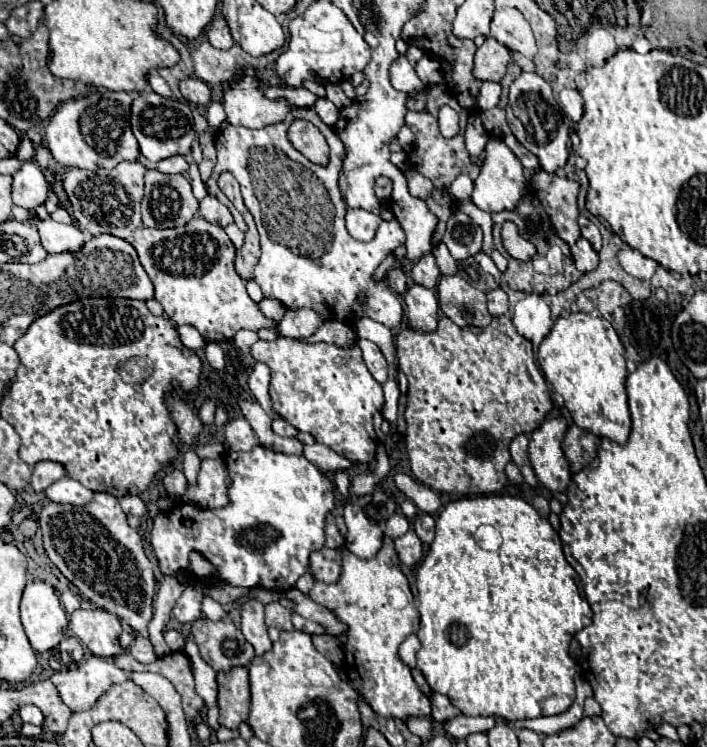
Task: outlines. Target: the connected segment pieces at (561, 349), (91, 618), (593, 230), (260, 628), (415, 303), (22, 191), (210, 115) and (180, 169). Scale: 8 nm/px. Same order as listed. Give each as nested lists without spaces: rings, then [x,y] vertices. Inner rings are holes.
[[[581,311],[571,313],[567,319],[557,319],[551,333],[543,339],[537,351],[537,361],[541,365],[545,379],[563,397],[565,407],[571,413],[571,419],[579,429],[589,431],[597,437],[607,437],[619,445],[627,443],[629,433],[631,433],[631,415],[629,415],[627,391],[625,391],[627,367],[625,367],[625,357],[623,357],[623,345],[607,319],[591,317]]]
[[[77,609],[69,617],[69,627],[93,655],[115,659],[123,653],[119,645],[119,635],[123,633],[121,621],[105,609]]]
[[[579,215],[579,227],[581,227],[581,235],[593,245],[595,251],[599,251],[601,249],[601,233],[599,233],[599,229],[583,215]]]
[[[249,599],[241,605],[241,631],[245,639],[255,647],[255,655],[263,655],[265,651],[271,649],[263,609],[265,605],[257,599]]]
[[[413,285],[405,293],[405,305],[407,305],[409,329],[423,331],[423,333],[435,331],[439,321],[439,301],[431,289]]]
[[[25,161],[13,175],[13,203],[25,209],[35,209],[47,199],[49,185],[45,175],[33,161]]]
[[[211,101],[211,103],[209,103],[209,107],[207,107],[207,121],[209,121],[209,125],[217,127],[223,119],[225,119],[223,103],[221,103],[221,101]]]
[[[173,155],[173,157],[167,157],[167,159],[159,161],[157,169],[161,173],[167,173],[167,175],[169,173],[181,173],[181,175],[185,175],[189,171],[189,163],[187,163],[187,159],[183,155]]]

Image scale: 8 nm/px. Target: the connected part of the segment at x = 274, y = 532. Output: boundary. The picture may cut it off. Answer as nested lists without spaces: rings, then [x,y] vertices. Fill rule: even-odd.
[[[263,445],[249,453],[229,451],[225,455],[233,485],[229,487],[229,505],[221,509],[201,509],[195,505],[181,505],[173,511],[159,513],[151,531],[153,553],[159,569],[169,575],[187,569],[189,551],[199,551],[217,567],[217,579],[235,587],[265,587],[273,591],[293,589],[297,579],[309,571],[309,553],[325,545],[325,517],[335,507],[335,487],[319,467],[299,455],[285,455]]]

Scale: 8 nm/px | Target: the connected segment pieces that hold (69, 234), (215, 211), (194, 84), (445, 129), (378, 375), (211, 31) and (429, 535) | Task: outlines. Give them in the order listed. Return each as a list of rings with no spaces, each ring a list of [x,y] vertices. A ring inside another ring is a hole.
[[[43,219],[43,221],[37,221],[37,229],[39,229],[41,243],[47,253],[81,251],[83,243],[87,243],[83,231],[75,225],[57,223],[53,219]]]
[[[207,195],[199,203],[199,215],[205,217],[209,223],[219,225],[219,227],[227,227],[229,223],[233,223],[231,211],[223,203],[219,203],[219,199],[215,195]]]
[[[187,77],[187,79],[183,79],[181,85],[179,85],[179,89],[181,89],[181,95],[183,95],[187,101],[195,103],[195,105],[207,105],[207,103],[211,101],[211,91],[209,91],[207,83],[203,83],[203,81],[197,79],[197,77]]]
[[[447,105],[439,109],[439,129],[445,137],[455,137],[459,133],[459,117]]]
[[[359,339],[359,347],[363,351],[363,361],[365,361],[367,369],[371,371],[371,375],[379,383],[385,383],[387,381],[387,359],[385,359],[383,351],[379,349],[379,345],[373,341],[367,341],[367,339]]]
[[[217,15],[217,17],[209,23],[205,35],[207,35],[207,41],[209,41],[215,49],[229,49],[229,47],[233,45],[233,39],[231,39],[231,33],[229,33],[229,27],[227,27],[227,21],[225,21],[221,15]]]
[[[419,513],[413,521],[413,531],[419,535],[421,543],[429,545],[435,535],[435,519],[429,513]]]

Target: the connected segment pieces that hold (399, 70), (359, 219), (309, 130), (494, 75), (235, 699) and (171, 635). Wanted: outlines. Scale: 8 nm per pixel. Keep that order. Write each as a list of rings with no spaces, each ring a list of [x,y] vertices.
[[[401,55],[401,57],[391,65],[391,85],[393,85],[397,91],[409,93],[409,95],[425,87],[425,85],[421,83],[421,79],[417,77],[415,67],[407,61],[405,55]]]
[[[347,209],[347,231],[357,241],[371,241],[383,219],[363,209]]]
[[[295,119],[289,127],[289,141],[297,151],[301,151],[309,161],[325,165],[329,159],[329,147],[321,131],[305,121],[305,119]]]
[[[485,39],[485,43],[475,53],[473,77],[479,81],[499,81],[505,75],[505,67],[509,63],[509,49],[495,39]]]
[[[245,667],[217,673],[219,683],[219,725],[237,729],[249,717],[249,675]]]
[[[167,630],[164,633],[164,639],[172,651],[181,650],[185,645],[183,636],[176,630]]]

